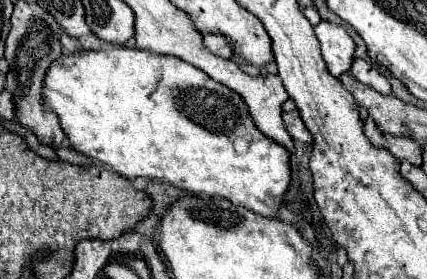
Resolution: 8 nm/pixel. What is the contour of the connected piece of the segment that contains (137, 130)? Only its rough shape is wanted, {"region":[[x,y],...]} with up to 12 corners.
{"region":[[67,54],[69,148],[273,216],[289,152],[175,56]]}

